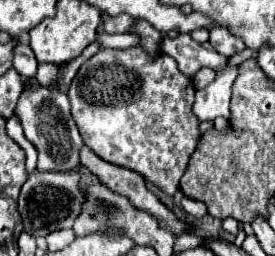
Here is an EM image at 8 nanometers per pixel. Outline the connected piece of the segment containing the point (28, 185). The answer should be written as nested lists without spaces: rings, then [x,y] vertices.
[[[78,168],[70,172],[40,172],[34,170],[28,174],[20,198],[18,212],[24,222],[24,230],[32,236],[48,236],[60,228],[72,228],[74,220],[82,212],[82,204],[86,202],[86,192],[78,186]]]

